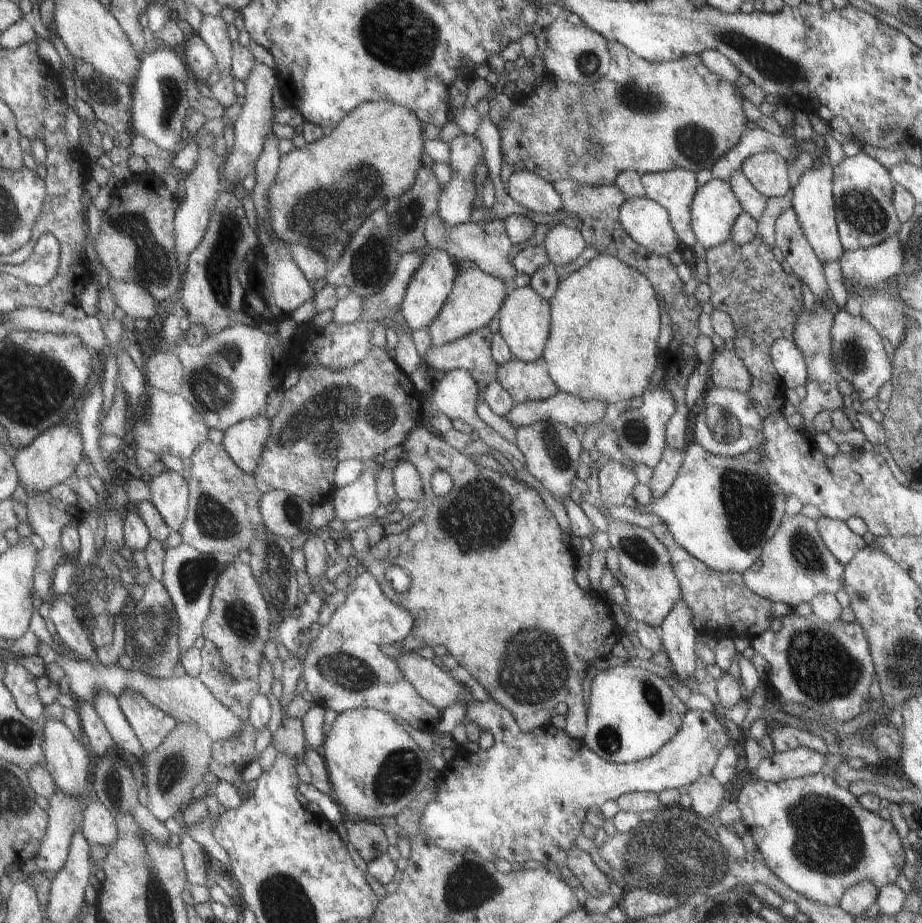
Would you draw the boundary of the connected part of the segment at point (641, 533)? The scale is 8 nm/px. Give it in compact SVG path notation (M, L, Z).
M604 514L608 522L608 537L610 545L618 554L618 566L622 575L621 586L626 593L626 610L630 612L633 621L659 628L664 615L670 612L677 598L681 596L678 580L673 574L670 558L666 548L656 539L652 532L644 528L616 521Z

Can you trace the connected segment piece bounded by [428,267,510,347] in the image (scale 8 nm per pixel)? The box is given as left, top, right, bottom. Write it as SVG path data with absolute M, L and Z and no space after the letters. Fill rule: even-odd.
M477 267L460 268L459 276L450 296L449 303L442 310L441 316L428 328L435 346L454 343L456 340L473 334L487 327L490 321L501 311L509 295L508 285L500 277L491 276Z

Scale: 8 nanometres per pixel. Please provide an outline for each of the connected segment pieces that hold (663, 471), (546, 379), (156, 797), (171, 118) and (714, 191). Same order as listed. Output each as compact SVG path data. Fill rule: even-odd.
M669 445L664 448L661 460L654 468L654 476L652 476L649 484L654 499L661 498L670 489L684 460L684 450L674 449Z
M512 357L497 372L497 382L516 403L544 401L559 392L542 357L531 362Z
M180 721L165 744L148 755L148 762L144 768L144 782L150 794L147 808L159 822L175 824L183 809L194 801L192 790L203 782L202 778L208 770L208 764L214 761L215 742L216 740L203 732L199 725Z
M161 44L153 52L144 55L144 63L137 80L132 86L131 107L132 134L140 135L158 145L160 149L173 152L182 142L182 132L186 128L186 118L191 114L191 101L187 92L187 81L192 70L187 61L172 48Z
M714 178L700 185L690 206L690 221L695 242L701 244L705 249L727 242L730 239L734 222L742 212L737 197L734 197L724 178Z

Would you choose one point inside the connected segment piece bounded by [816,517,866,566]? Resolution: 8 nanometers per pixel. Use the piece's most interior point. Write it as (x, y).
(840, 541)

